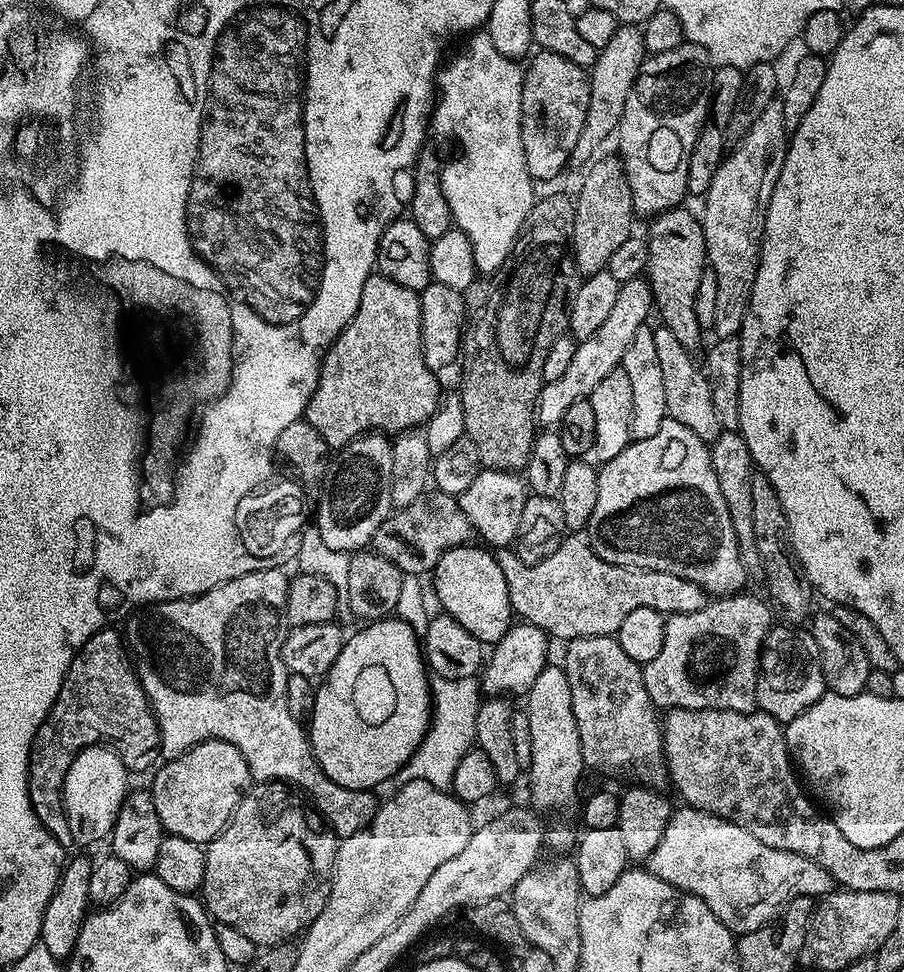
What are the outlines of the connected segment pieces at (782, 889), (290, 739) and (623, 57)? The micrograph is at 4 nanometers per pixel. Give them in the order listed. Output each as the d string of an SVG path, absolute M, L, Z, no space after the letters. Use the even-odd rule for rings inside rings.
M687 806L677 807L673 811L670 822L666 826L666 834L662 834L662 842L654 846L654 852L646 861L646 868L658 878L670 882L670 886L702 898L702 902L706 902L706 906L714 910L714 918L723 922L733 934L767 928L794 898L799 896L823 898L834 888L832 876L826 870L822 870L818 862L810 858L802 858L802 854L774 850L774 846L766 846L766 842L758 842L758 838L754 838L750 830L742 830L742 826L734 826L734 822Z
M283 567L259 568L256 572L247 572L238 578L234 578L225 584L219 584L217 588L212 588L208 592L203 592L201 596L193 596L187 600L165 600L162 604L153 604L129 615L123 621L122 640L127 651L134 657L134 667L136 675L140 678L140 684L144 688L144 693L148 699L148 704L152 708L152 713L156 716L156 725L160 728L160 743L158 752L164 760L173 760L181 756L186 750L190 750L194 745L201 744L207 740L221 740L230 742L246 758L246 766L250 770L253 781L256 782L283 782L293 789L301 788L308 792L311 807L324 817L329 828L336 833L337 837L343 838L358 834L374 818L378 807L378 800L375 800L371 791L350 790L346 786L338 786L330 778L326 778L326 770L318 766L318 762L312 753L312 744L308 740L308 733L305 725L291 716L290 710L286 710L286 682L288 681L288 667L284 665L282 658L282 646L286 635L284 611L286 610L286 594L288 593L289 573L284 573Z
M634 24L617 26L614 30L614 38L610 38L610 42L606 42L606 46L598 49L596 65L590 69L588 78L590 106L586 106L586 122L582 126L582 134L578 134L578 142L572 151L571 163L573 165L587 165L601 151L601 149L599 150L600 143L611 132L613 135L619 129L622 110L626 110L626 98L630 98L630 90L645 64L643 31Z

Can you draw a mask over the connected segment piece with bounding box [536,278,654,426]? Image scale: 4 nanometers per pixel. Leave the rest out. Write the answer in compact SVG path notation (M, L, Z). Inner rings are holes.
M647 279L631 280L620 286L618 302L614 302L606 322L602 322L602 326L598 326L590 338L577 343L574 359L566 374L562 374L562 378L557 378L555 382L545 383L540 389L540 396L536 399L536 418L541 425L559 425L562 414L566 414L574 402L587 400L594 386L598 386L598 382L602 382L610 370L623 365L626 349L630 347L630 342L634 342L634 334L638 334L638 330L649 323L648 311L651 313L653 308L652 289L648 287Z

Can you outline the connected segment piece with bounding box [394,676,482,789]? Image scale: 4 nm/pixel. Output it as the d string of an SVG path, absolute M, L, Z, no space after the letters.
M432 676L430 680L432 690L432 720L428 723L428 732L422 738L418 750L400 767L394 777L397 785L415 780L425 780L434 785L435 788L447 789L454 778L454 770L458 770L458 762L467 752L472 751L476 742L476 723L478 722L478 710L482 703L482 689L479 679L473 678L442 678Z

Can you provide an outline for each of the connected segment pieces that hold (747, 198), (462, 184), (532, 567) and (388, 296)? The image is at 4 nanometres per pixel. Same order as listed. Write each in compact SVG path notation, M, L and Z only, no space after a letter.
M772 99L762 110L762 114L754 118L748 132L735 141L736 149L733 152L731 149L725 155L724 161L718 166L718 174L714 174L714 182L710 182L707 196L703 197L702 223L708 251L706 264L717 275L718 282L718 300L713 324L717 337L737 335L746 318L750 294L754 290L754 278L760 265L760 241L764 238L766 210L770 206L778 174L782 174L782 162L786 162L789 139L790 129L786 126L786 118L782 114L782 103L779 99Z
M477 30L467 37L468 45L453 58L452 61L445 63L439 69L436 77L435 87L438 91L434 96L432 106L432 114L430 117L430 128L437 132L440 136L453 136L456 144L460 147L460 156L456 156L452 161L445 163L440 169L440 181L442 182L442 192L446 194L446 200L452 211L452 222L455 227L466 234L466 238L470 238L470 246L474 250L474 262L476 263L477 273L492 272L499 273L504 267L504 263L508 261L508 255L512 253L512 247L516 244L516 240L524 231L524 223L530 214L533 204L538 199L538 192L535 192L534 181L532 175L526 170L526 154L522 150L522 126L520 125L520 107L522 106L522 86L524 85L524 72L521 65L515 59L505 56L501 51L496 50L491 45L487 31Z
M580 534L565 535L552 550L549 556L542 557L537 564L527 564L526 561L519 560L512 553L511 547L499 549L495 557L498 566L502 566L502 574L506 577L506 590L510 590L513 613L523 623L538 626L547 632L549 637L556 639L557 636L561 642L591 636L615 636L625 618L642 606L650 606L650 610L658 610L665 614L694 614L694 610L702 610L702 606L706 606L710 599L709 593L705 592L702 586L686 578L678 578L678 574L606 562L598 558L592 545Z
M373 274L366 278L366 286L362 286L362 302L358 302L354 318L342 334L338 334L320 363L318 386L303 419L308 420L322 438L326 438L329 449L339 450L365 434L399 434L427 425L440 405L440 388L441 381L424 361L420 294L400 286L398 282L390 282L390 278Z

